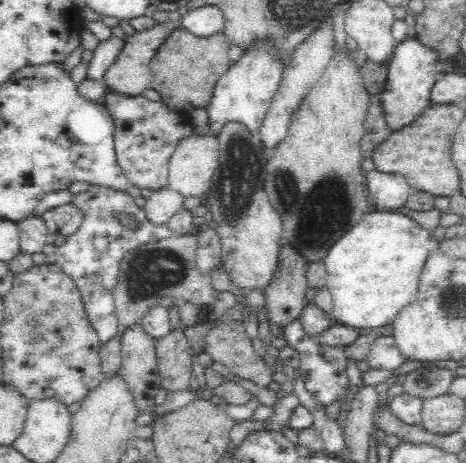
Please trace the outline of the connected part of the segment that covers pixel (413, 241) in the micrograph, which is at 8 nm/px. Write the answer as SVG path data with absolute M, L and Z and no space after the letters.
M369 212L363 216L363 220L359 224L355 224L343 238L339 238L335 244L331 245L329 253L326 255L326 258L323 260L326 266L327 280L326 287L332 296L332 309L329 311L329 315L333 316L335 320L340 322L343 325L348 325L355 328L371 328L372 330L379 331L383 326L393 322L397 312L407 306L411 301L416 299L418 295L418 284L420 279L421 271L429 259L431 252L436 250L436 243L432 242L431 235L427 229L419 225L416 221L409 218L409 216L403 214L393 214L393 212Z

